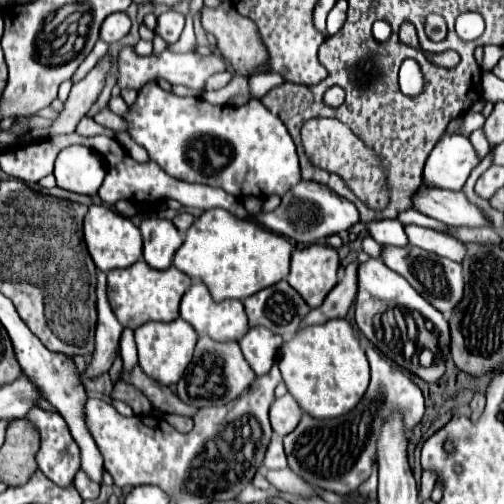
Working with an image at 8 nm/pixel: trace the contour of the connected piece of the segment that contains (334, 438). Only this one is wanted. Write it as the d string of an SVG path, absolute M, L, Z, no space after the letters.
M362 341L362 347L370 361L372 377L360 403L350 413L336 419L316 419L302 415L298 427L284 437L288 467L310 485L334 491L338 495L356 491L370 477L376 463L376 441L380 435L378 427L382 427L390 415L398 411L406 431L412 431L412 427L418 425L424 415L424 397L420 387L390 359L382 357L382 353L376 351L370 341Z

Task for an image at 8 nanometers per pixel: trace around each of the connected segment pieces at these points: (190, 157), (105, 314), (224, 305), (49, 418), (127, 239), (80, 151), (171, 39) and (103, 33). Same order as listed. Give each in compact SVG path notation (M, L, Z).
M148 81L138 91L136 101L128 107L122 119L128 125L128 135L148 151L152 161L176 179L220 187L236 197L268 197L274 193L282 197L290 187L294 187L294 183L300 181L298 155L288 129L258 99L250 99L244 107L218 107L200 97L176 97L158 87L156 81Z
M98 273L96 285L96 307L98 313L96 347L94 347L92 363L84 371L84 375L88 379L98 377L98 375L102 375L102 373L106 373L110 369L110 365L116 359L116 353L118 353L120 335L124 331L124 327L118 323L118 319L114 317L114 313L112 313L112 309L108 305L104 287L106 287L106 275Z
M194 281L192 287L184 293L182 303L180 303L180 317L188 321L196 329L198 335L208 335L214 341L240 341L242 335L246 335L246 331L250 329L242 301L226 299L226 301L216 303L210 297L208 287L202 285L202 281Z
M32 409L26 413L24 417L38 433L40 433L40 449L36 453L36 463L38 469L56 485L60 487L70 487L74 481L74 475L80 469L80 451L78 445L74 443L70 429L66 427L66 421L62 419L60 413L52 413L52 411L44 411L44 409Z
M90 205L86 217L84 217L84 241L88 247L88 253L96 267L100 271L112 271L112 269L124 269L134 265L142 257L142 235L140 229L120 213L104 207L104 205Z
M70 145L58 153L54 177L58 187L80 193L96 195L106 175L106 161L94 149L84 145Z
M166 11L158 17L158 25L156 25L156 33L170 45L176 43L180 33L184 29L184 17L176 11Z
M114 13L114 15L104 19L104 23L100 27L100 39L110 45L110 43L120 41L128 31L130 31L128 15L126 13Z

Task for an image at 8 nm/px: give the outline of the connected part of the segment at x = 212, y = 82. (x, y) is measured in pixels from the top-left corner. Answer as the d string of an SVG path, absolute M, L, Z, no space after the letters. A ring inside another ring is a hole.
M218 73L218 75L214 75L214 77L210 77L208 79L208 83L206 83L206 91L214 91L214 89L222 89L222 87L226 87L228 83L230 83L230 79L232 79L234 75L232 73Z

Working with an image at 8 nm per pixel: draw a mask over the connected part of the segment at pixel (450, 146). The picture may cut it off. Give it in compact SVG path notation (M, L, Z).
M444 135L426 161L424 181L440 189L462 189L478 163L480 157L468 137Z

